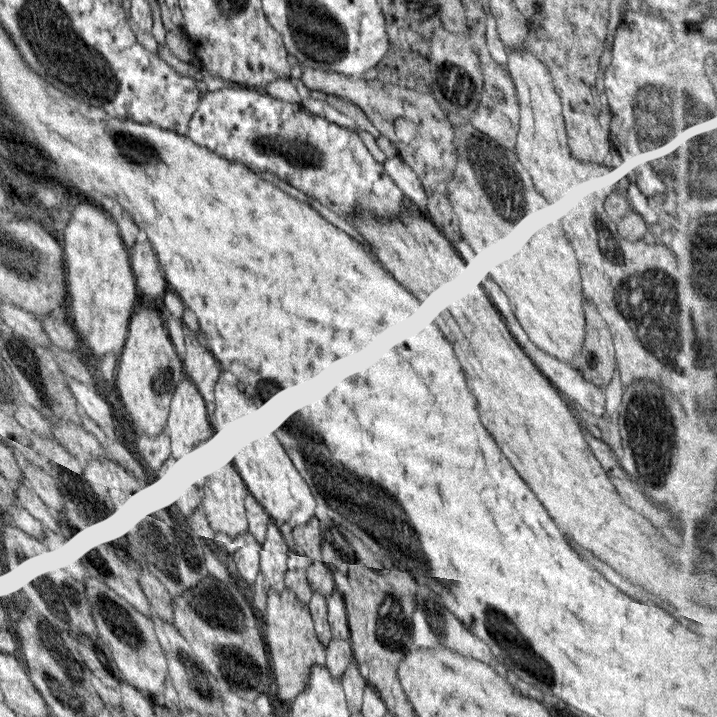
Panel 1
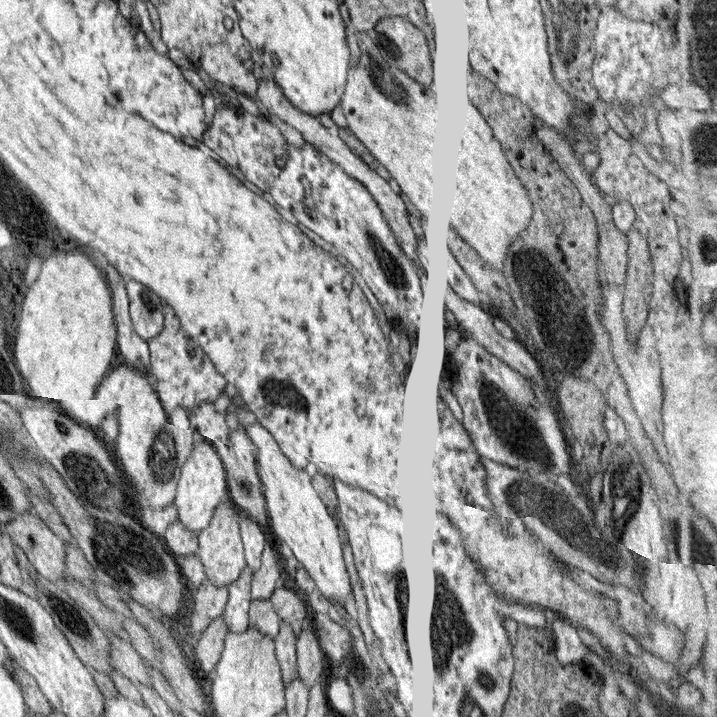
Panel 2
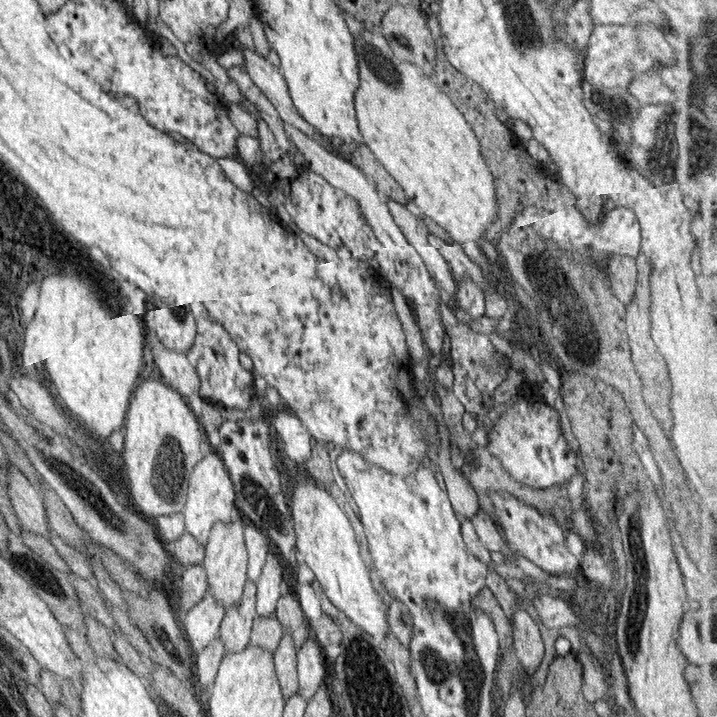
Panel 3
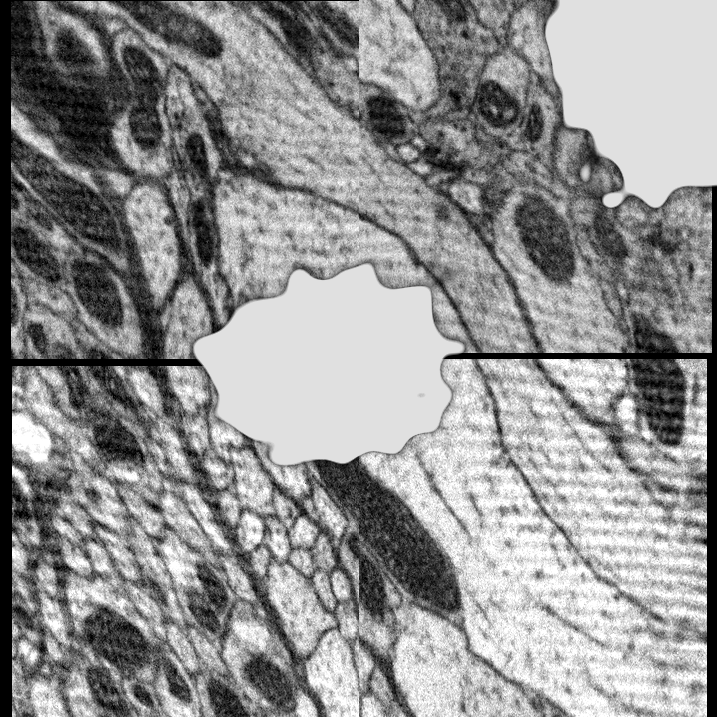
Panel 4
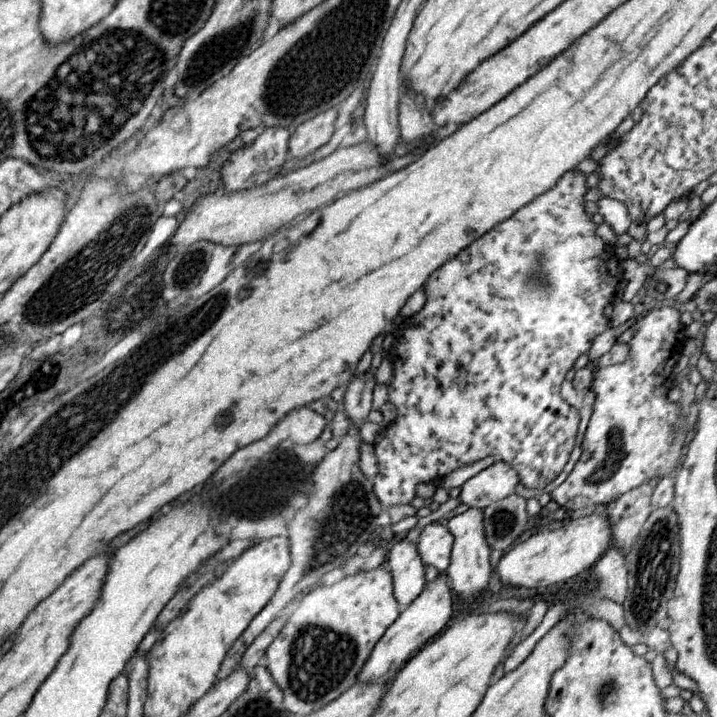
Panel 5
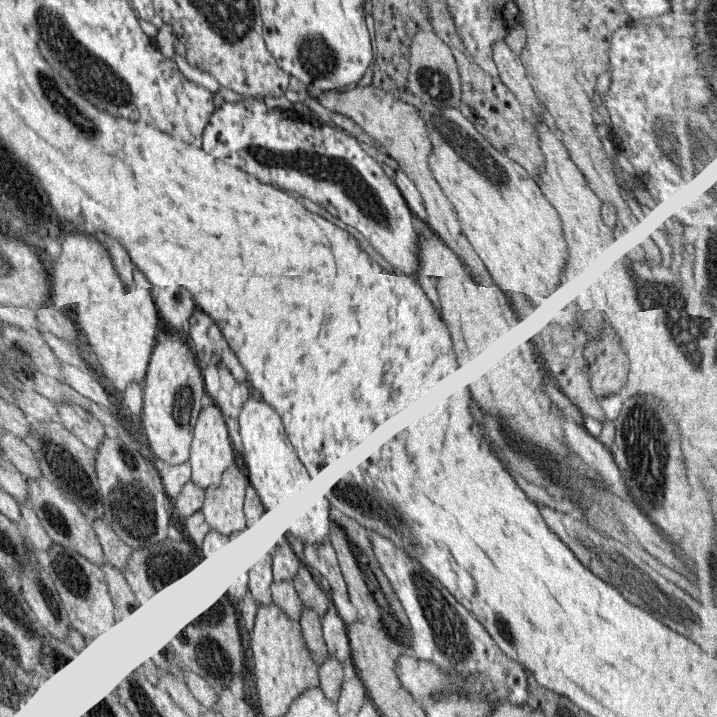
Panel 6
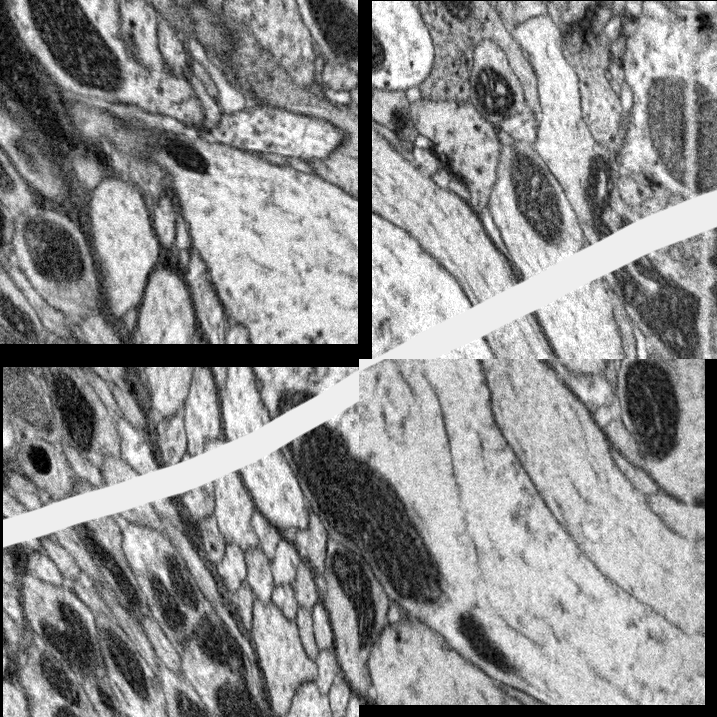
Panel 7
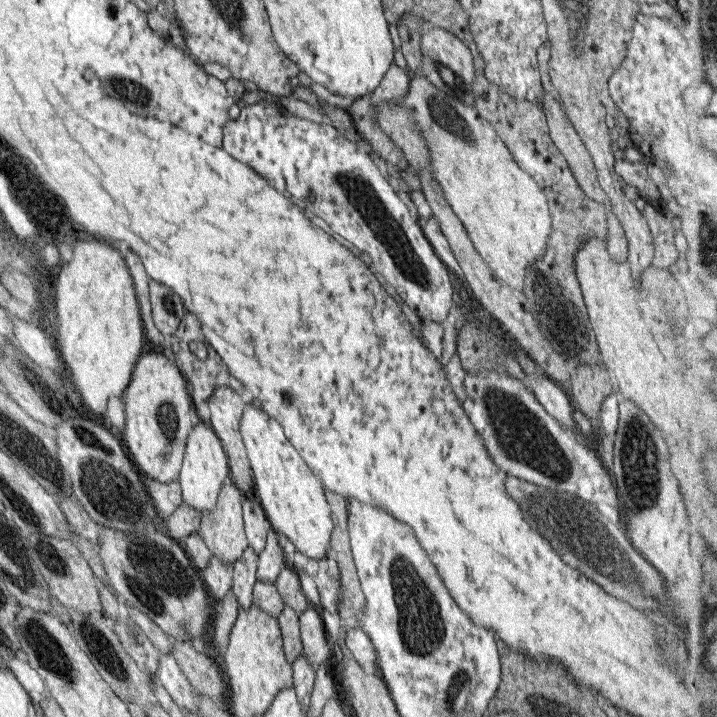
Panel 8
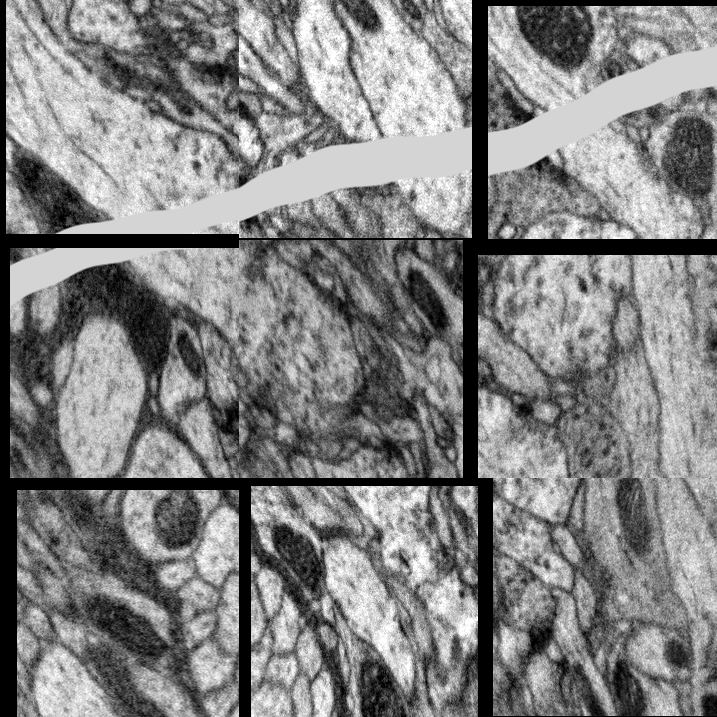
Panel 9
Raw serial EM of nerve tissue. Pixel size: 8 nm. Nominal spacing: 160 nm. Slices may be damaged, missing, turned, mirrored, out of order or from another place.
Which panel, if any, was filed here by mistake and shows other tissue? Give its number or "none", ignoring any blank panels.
5

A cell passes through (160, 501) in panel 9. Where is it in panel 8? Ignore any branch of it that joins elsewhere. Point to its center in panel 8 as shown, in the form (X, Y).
(158, 405)

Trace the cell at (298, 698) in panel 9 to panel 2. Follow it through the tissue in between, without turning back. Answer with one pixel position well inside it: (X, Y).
(286, 645)

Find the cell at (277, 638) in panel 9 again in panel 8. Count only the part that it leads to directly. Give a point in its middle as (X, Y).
(272, 560)

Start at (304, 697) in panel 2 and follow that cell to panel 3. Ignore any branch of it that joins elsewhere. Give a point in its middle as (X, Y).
(295, 708)

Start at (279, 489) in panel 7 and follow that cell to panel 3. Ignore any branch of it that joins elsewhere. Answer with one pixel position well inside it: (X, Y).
(325, 540)

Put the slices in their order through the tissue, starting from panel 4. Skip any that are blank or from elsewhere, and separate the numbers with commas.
4, 7, 1, 6, 8, 2, 3, 9

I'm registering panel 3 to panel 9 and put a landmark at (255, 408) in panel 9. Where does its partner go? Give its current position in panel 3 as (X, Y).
(271, 379)

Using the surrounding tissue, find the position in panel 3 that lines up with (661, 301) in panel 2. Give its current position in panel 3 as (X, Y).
(671, 299)

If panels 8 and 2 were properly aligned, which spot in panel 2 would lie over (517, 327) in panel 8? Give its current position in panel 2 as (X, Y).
(517, 325)

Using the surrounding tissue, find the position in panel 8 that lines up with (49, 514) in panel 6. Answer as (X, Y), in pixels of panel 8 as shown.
(37, 517)

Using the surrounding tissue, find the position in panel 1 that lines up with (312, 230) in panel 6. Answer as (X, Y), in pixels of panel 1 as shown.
(306, 233)

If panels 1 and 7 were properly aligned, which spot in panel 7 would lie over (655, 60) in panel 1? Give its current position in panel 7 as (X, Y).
(668, 55)

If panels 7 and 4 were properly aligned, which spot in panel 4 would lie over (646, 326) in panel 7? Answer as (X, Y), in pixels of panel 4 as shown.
(634, 314)

